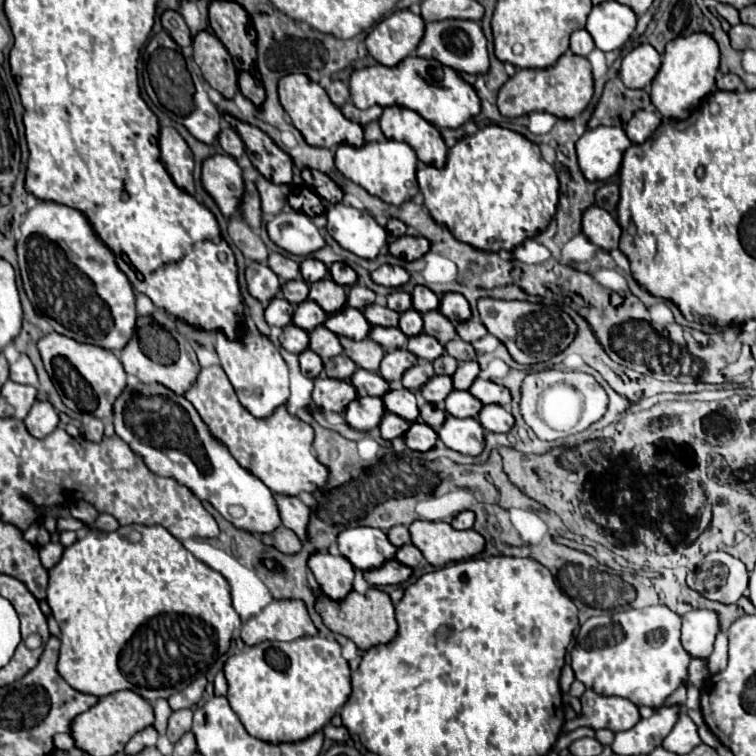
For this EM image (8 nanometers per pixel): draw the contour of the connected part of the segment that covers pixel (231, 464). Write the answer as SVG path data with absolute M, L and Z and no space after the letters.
M129 376L125 390L113 404L113 424L115 434L129 444L135 456L139 456L153 474L173 478L195 498L211 502L211 506L237 528L269 534L281 526L273 492L259 478L249 474L249 470L239 466L229 450L209 432L185 396L177 396L161 384L145 384Z

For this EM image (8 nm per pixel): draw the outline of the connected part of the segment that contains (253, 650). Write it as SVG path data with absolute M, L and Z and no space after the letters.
M305 636L293 642L263 642L245 648L225 662L223 672L229 682L229 706L253 738L269 744L299 742L321 732L351 694L351 670L347 660L341 656L341 646L333 638L323 636Z

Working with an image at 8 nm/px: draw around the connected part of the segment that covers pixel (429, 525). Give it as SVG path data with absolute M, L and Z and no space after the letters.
M417 520L409 524L409 534L423 558L435 568L469 560L485 548L485 538L481 538L481 534L475 530L455 530L447 522Z

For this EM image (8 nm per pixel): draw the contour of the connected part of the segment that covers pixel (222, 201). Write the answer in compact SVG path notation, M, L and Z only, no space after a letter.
M215 154L203 160L203 188L217 202L219 210L229 216L237 210L243 194L241 168L229 154Z

